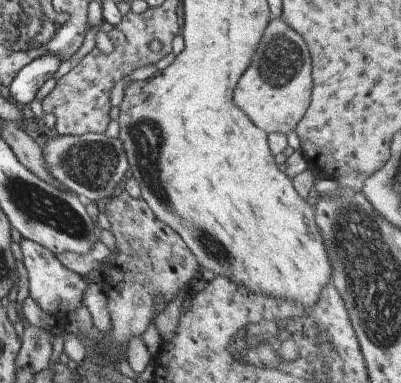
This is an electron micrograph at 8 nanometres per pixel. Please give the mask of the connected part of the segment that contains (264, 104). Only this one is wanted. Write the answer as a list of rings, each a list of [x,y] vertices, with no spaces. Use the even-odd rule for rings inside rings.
[[[270,17],[268,25],[264,27],[260,41],[256,43],[258,49],[252,57],[250,67],[244,71],[244,75],[240,77],[236,89],[234,89],[234,103],[246,113],[246,117],[260,127],[265,133],[282,133],[287,134],[294,130],[296,123],[302,119],[308,105],[311,101],[311,92],[313,82],[311,79],[311,55],[308,54],[307,46],[302,40],[302,37],[292,31],[281,17]]]

